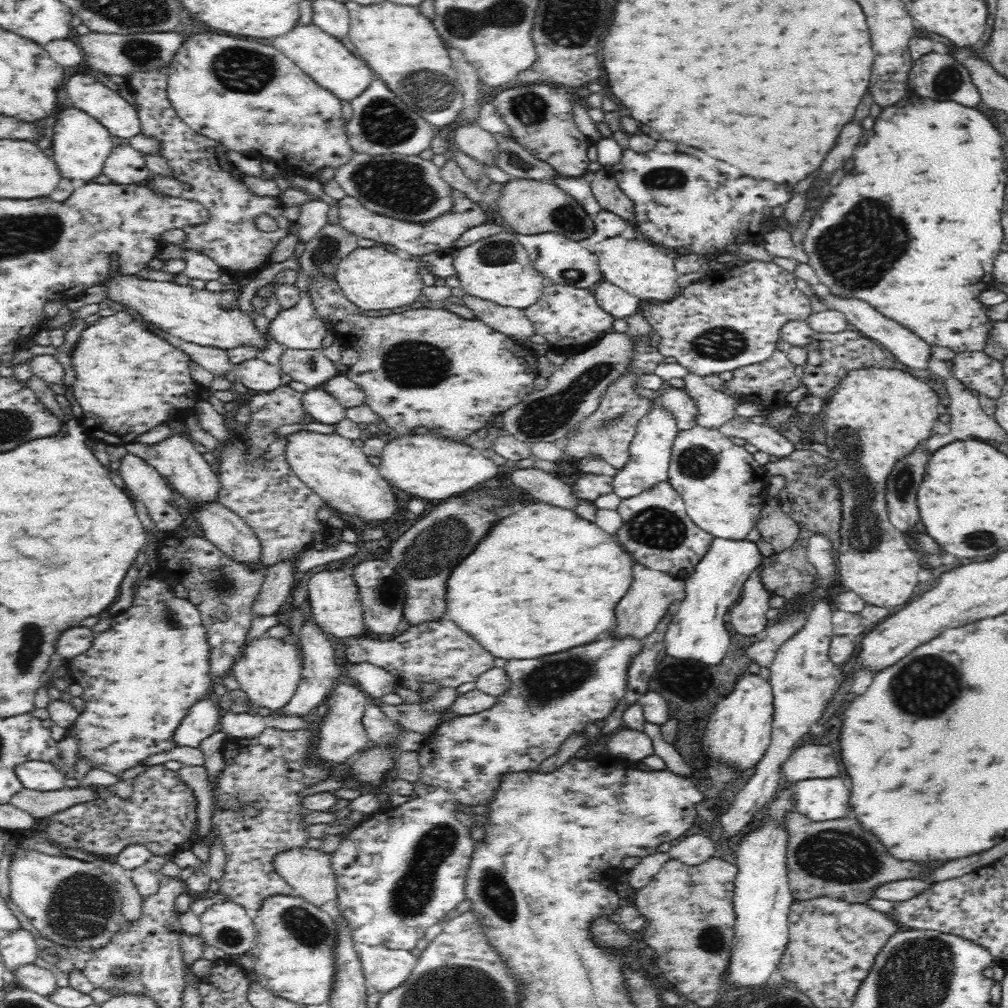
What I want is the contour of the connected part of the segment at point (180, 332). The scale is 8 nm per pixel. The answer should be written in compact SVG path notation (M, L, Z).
M133 275L114 277L105 283L111 300L136 309L146 321L180 341L224 351L249 348L261 357L272 340L270 332L260 330L250 313L240 309L232 292L196 290L171 280L149 281Z

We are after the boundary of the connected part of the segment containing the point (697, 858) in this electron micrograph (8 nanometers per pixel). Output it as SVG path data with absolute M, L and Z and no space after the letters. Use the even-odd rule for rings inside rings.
M694 834L682 840L678 846L670 848L670 858L680 860L688 866L697 866L716 856L716 844L702 834Z

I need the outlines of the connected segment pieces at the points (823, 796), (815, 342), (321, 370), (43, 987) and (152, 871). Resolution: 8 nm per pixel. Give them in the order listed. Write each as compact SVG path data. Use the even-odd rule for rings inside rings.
M842 778L802 779L795 786L797 812L809 820L844 819L850 814L850 788Z
M814 331L812 341L807 345L807 348L808 364L804 366L803 370L804 383L810 395L825 400L849 372L877 368L877 365L880 365L881 362L888 363L880 346L873 339L867 338L858 331L845 331L838 334L822 334Z
M284 349L278 367L296 382L315 388L342 372L339 365L331 362L323 350Z
M30 965L15 972L16 987L30 990L43 997L51 997L59 989L56 983L58 975L47 969Z
M170 854L152 855L152 860L128 872L142 900L152 896L158 890L160 878L163 876L162 868L168 861L170 861Z

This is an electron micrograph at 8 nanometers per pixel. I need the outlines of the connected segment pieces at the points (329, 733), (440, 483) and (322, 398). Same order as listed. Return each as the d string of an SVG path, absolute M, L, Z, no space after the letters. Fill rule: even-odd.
M346 682L336 684L336 688L331 690L326 700L327 715L317 725L317 756L329 763L343 763L356 752L362 751L362 748L366 748L370 740L363 725L363 718L366 707L372 702L374 700L360 686Z
M404 436L387 443L380 454L381 476L399 490L428 500L450 500L468 488L476 488L495 477L498 466L480 451L480 446L468 448L452 440L438 440L434 436Z
M308 390L301 400L307 421L335 426L347 418L345 408L324 390Z

